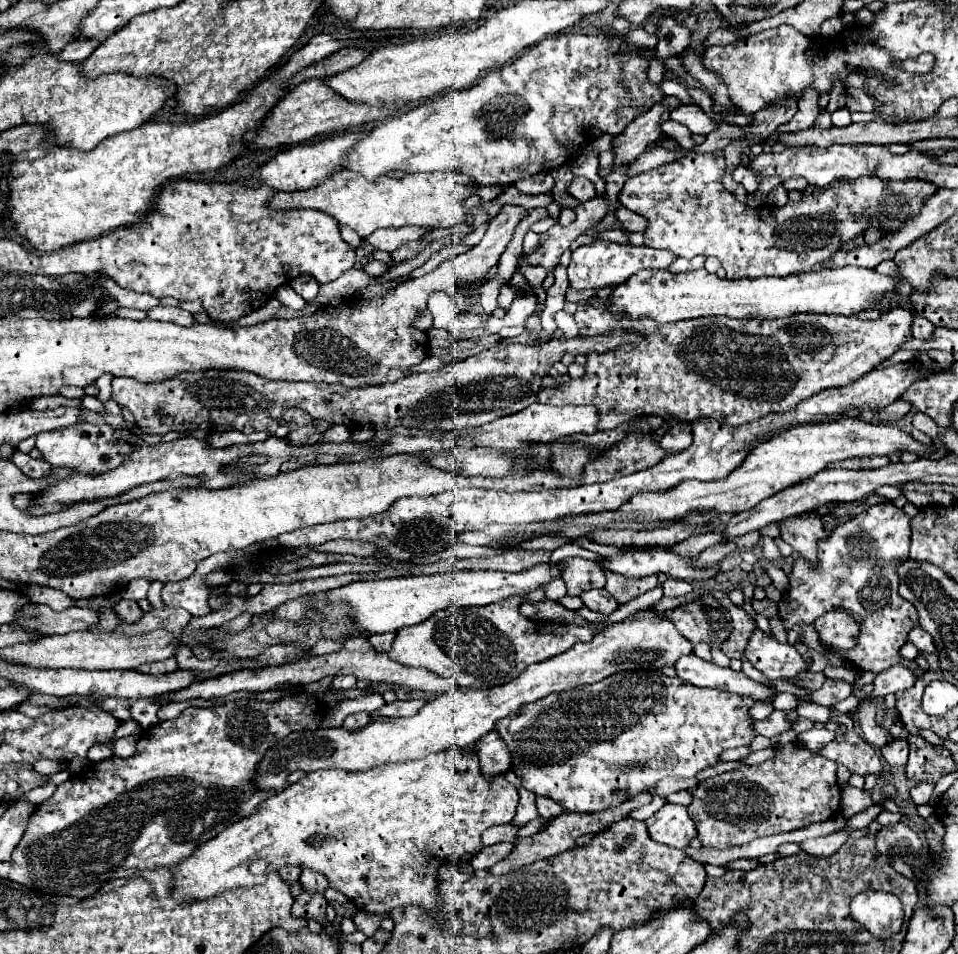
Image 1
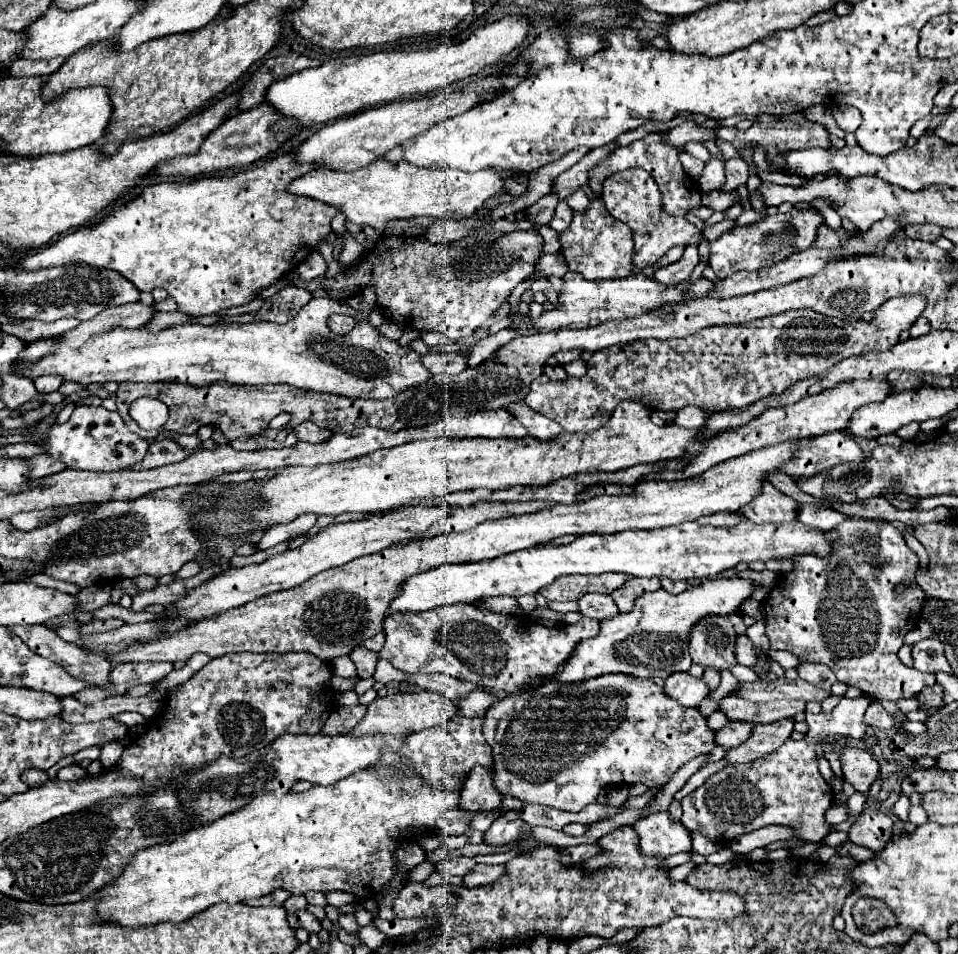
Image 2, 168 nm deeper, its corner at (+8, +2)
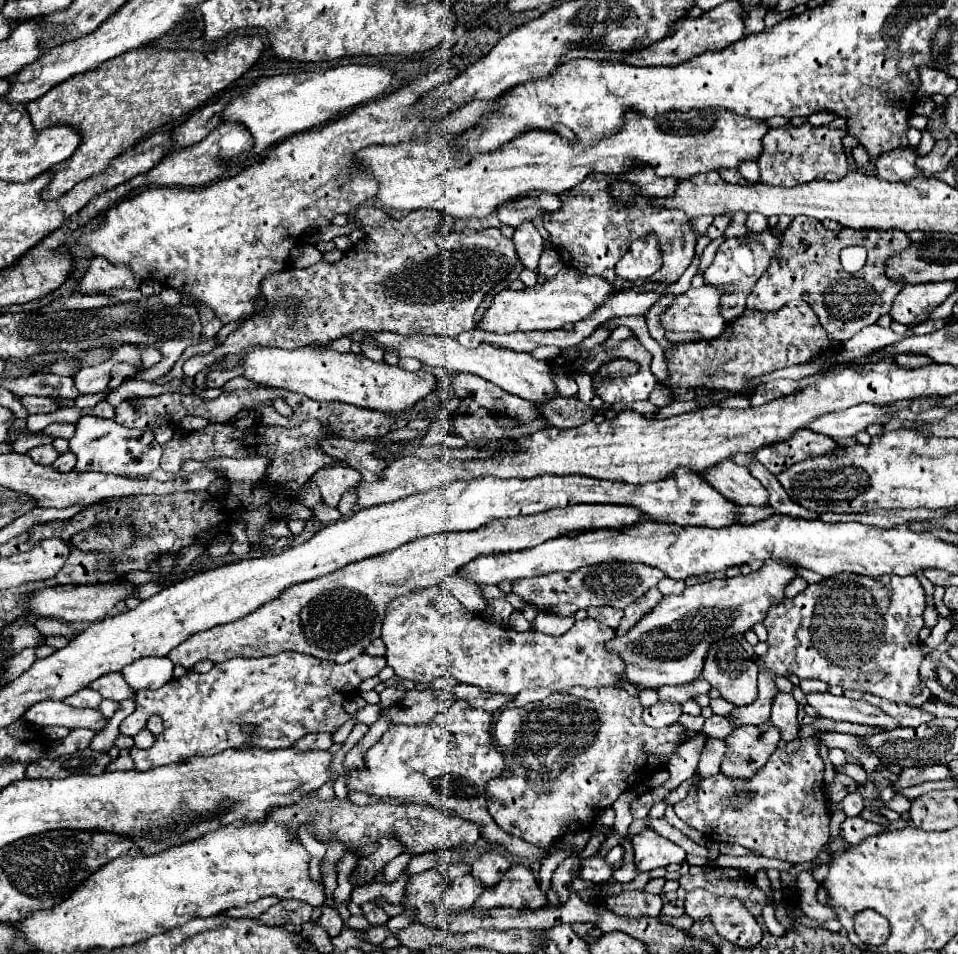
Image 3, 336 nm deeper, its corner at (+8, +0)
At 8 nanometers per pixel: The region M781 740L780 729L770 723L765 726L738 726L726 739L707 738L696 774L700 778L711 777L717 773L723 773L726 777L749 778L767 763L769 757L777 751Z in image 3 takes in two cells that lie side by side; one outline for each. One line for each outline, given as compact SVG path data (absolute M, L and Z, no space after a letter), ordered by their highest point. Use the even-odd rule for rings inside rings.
M775 724L738 726L726 737L728 749L721 760L720 773L733 778L753 776L777 751L781 740Z
M707 738L697 764L696 774L700 778L706 778L720 773L721 760L727 749L726 739Z

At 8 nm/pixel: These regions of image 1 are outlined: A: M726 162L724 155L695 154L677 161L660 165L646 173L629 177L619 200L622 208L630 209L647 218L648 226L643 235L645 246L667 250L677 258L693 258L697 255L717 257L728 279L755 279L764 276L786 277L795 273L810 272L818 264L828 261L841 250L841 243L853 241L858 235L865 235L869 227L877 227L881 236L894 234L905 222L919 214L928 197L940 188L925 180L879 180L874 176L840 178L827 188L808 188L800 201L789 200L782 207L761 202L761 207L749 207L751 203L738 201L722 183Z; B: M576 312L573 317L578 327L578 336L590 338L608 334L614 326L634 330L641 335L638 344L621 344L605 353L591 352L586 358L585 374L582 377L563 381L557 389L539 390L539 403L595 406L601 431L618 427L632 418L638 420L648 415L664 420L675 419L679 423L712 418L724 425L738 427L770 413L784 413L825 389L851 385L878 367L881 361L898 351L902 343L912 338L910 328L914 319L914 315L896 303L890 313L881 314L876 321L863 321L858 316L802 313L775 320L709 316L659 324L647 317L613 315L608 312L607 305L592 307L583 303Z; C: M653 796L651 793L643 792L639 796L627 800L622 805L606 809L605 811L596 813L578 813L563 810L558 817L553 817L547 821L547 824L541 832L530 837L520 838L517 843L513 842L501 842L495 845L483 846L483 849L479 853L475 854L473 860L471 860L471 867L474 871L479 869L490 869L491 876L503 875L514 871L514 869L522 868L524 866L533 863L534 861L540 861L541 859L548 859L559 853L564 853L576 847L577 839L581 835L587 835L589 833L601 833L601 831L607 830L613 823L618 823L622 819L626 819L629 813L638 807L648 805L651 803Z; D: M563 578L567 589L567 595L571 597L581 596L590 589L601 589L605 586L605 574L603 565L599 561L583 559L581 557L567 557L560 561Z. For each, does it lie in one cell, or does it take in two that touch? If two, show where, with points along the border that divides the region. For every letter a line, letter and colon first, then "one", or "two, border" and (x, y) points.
A: one
B: one
C: two, border (514, 844), (512, 849), (490, 868)
D: one

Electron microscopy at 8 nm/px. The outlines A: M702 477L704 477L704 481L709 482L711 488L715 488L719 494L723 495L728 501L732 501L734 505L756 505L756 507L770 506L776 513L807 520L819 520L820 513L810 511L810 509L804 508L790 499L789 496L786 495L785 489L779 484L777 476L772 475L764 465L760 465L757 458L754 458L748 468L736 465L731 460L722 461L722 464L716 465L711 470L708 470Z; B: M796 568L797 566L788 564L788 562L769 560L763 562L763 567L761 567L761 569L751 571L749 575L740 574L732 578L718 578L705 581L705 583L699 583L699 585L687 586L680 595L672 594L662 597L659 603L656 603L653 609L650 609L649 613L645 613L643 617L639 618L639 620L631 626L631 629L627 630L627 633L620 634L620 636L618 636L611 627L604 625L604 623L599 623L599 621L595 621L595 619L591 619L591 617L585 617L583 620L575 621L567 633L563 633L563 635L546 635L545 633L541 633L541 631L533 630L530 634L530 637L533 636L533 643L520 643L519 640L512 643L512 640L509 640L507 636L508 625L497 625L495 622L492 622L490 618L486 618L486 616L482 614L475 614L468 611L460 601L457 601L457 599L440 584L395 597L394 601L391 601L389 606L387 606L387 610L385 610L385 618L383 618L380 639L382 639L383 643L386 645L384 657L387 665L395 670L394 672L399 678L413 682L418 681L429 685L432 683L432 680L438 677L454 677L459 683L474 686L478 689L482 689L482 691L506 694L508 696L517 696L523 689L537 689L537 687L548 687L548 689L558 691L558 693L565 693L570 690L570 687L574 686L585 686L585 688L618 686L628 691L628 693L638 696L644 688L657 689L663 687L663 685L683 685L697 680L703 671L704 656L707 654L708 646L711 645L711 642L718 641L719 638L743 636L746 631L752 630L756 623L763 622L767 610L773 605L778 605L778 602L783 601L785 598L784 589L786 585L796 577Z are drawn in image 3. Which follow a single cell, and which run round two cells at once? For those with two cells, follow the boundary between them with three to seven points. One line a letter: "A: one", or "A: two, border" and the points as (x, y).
A: two, border (748, 468), (767, 491), (770, 505)
B: two, border (615, 633), (605, 642), (604, 647), (622, 661), (620, 678), (642, 688)

